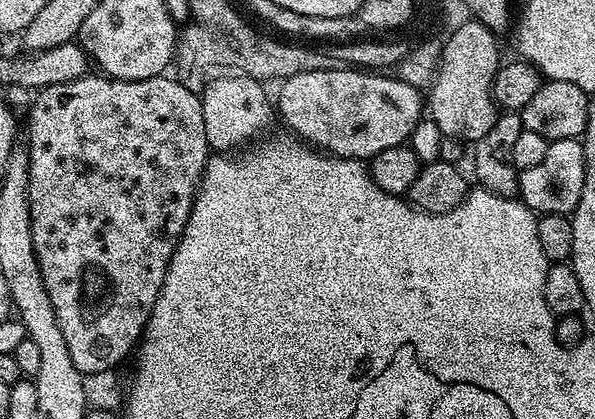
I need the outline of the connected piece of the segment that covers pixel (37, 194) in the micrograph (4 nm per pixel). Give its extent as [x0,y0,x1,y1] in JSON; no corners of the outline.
[28,73,210,364]

